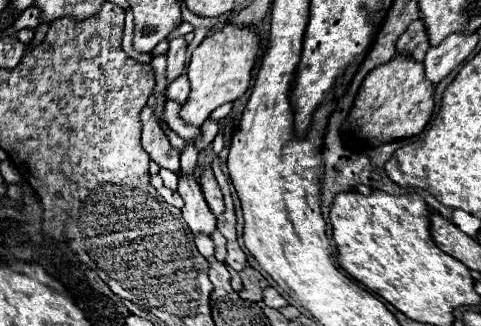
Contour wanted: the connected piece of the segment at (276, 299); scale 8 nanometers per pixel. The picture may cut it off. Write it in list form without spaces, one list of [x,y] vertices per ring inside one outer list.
[[[266,287],[266,289],[264,289],[264,303],[266,303],[266,307],[280,309],[280,307],[284,307],[288,301],[286,301],[274,287]]]

